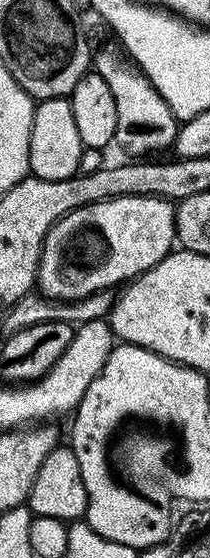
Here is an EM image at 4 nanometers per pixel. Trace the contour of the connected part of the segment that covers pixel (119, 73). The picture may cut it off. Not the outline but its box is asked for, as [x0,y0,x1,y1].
[92,49,179,158]

